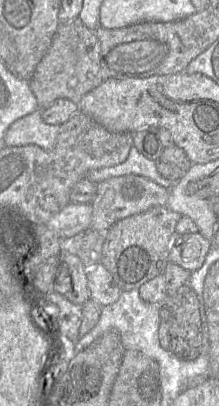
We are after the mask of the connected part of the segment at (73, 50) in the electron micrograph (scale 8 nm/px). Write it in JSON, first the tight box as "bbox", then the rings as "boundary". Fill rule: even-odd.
{"bbox":[28,17,103,110],"boundary":[[[78,17],[67,24],[60,24],[48,51],[28,82],[41,110],[60,98],[78,104],[85,94],[103,82],[101,46],[95,31],[88,29]]]}

